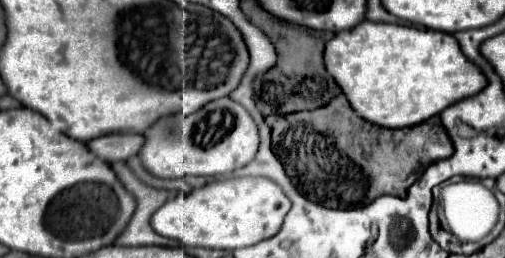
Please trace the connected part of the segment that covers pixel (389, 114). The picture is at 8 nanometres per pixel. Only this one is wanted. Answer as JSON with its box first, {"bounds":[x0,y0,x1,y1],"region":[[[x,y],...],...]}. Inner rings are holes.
{"bounds":[325,21,487,129],"region":[[[363,21],[353,29],[337,33],[325,47],[325,67],[347,95],[351,107],[363,119],[389,129],[413,127],[417,123],[423,123],[425,119],[439,115],[455,101],[473,97],[475,93],[479,93],[479,89],[487,87],[483,71],[463,55],[457,39],[451,33],[395,23]]]}

